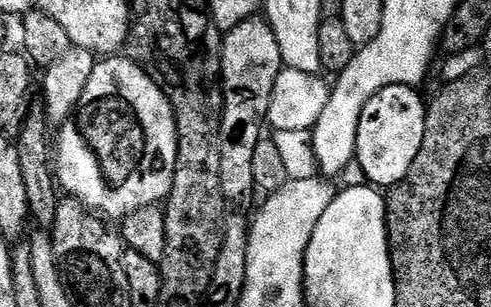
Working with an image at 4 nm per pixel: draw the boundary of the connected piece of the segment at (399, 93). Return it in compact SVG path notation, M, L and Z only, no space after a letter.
M390 87L376 93L363 109L359 119L357 166L362 166L362 171L379 188L384 183L392 183L399 179L406 171L410 159L415 158L420 142L426 136L427 104L417 95L414 87Z

